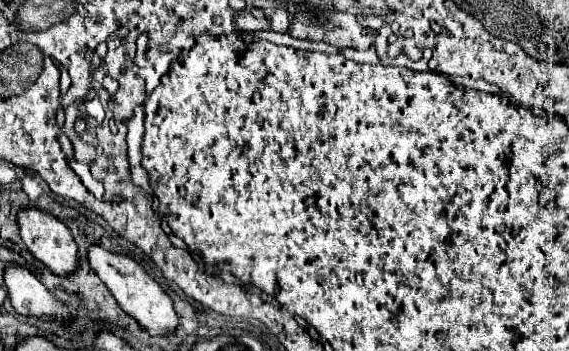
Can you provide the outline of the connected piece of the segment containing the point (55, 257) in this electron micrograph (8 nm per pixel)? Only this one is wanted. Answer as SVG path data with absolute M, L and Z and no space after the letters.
M25 207L19 209L17 213L17 225L19 225L19 235L27 249L53 273L57 275L69 275L77 267L77 245L71 237L71 231L49 211L43 211L39 207Z

